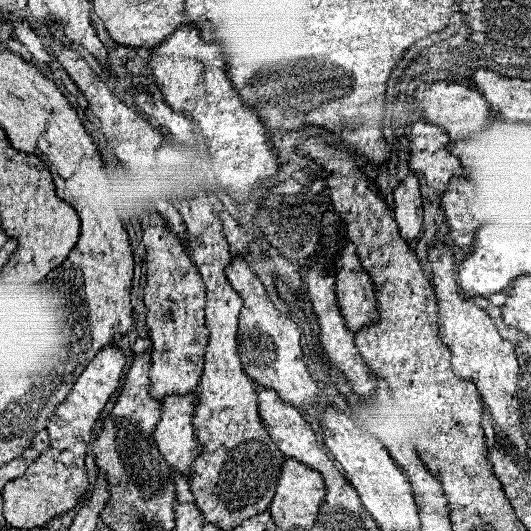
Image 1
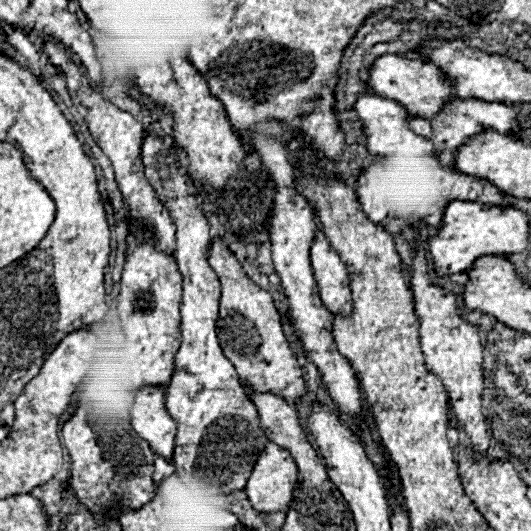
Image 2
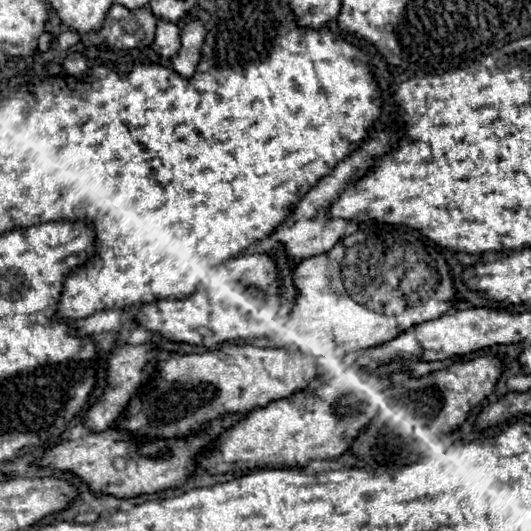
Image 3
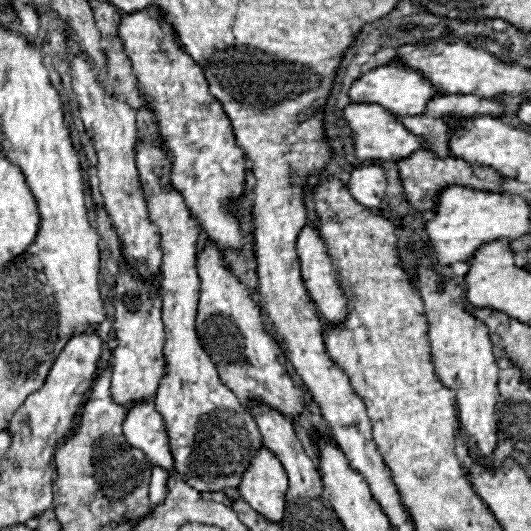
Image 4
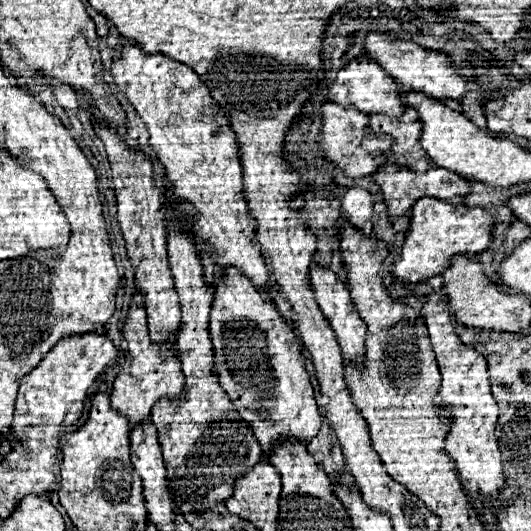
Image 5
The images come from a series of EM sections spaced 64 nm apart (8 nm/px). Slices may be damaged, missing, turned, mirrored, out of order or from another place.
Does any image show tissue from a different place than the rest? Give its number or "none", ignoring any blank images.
3

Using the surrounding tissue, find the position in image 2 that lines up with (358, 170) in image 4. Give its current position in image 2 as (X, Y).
(362, 180)

